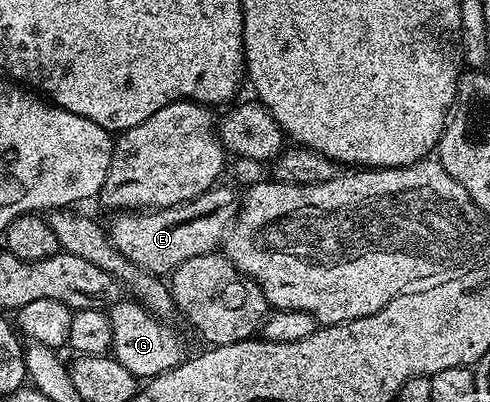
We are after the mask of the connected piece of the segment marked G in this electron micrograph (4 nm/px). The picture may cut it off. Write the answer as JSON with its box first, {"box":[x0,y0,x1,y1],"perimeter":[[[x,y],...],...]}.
{"box":[107,297,185,381],"perimeter":[[[127,297],[122,298],[118,303],[110,304],[107,320],[111,326],[110,354],[117,361],[121,361],[121,365],[125,365],[125,369],[129,369],[129,373],[133,373],[136,380],[146,381],[183,362],[185,352],[178,333],[167,327],[171,325],[164,325],[150,315],[141,304]]]}

